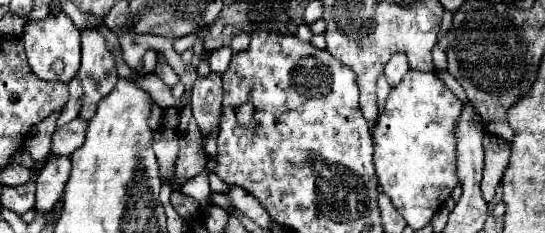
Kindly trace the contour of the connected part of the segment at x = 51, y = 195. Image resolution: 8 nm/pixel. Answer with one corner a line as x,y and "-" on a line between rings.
51,157
37,177
37,211
51,211
51,207
61,199
65,183
71,173
69,157

